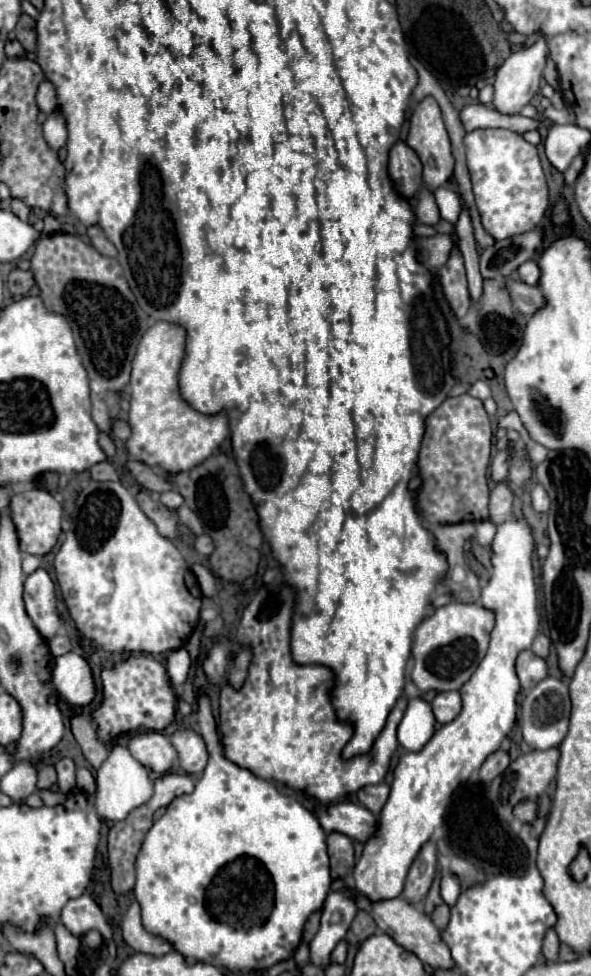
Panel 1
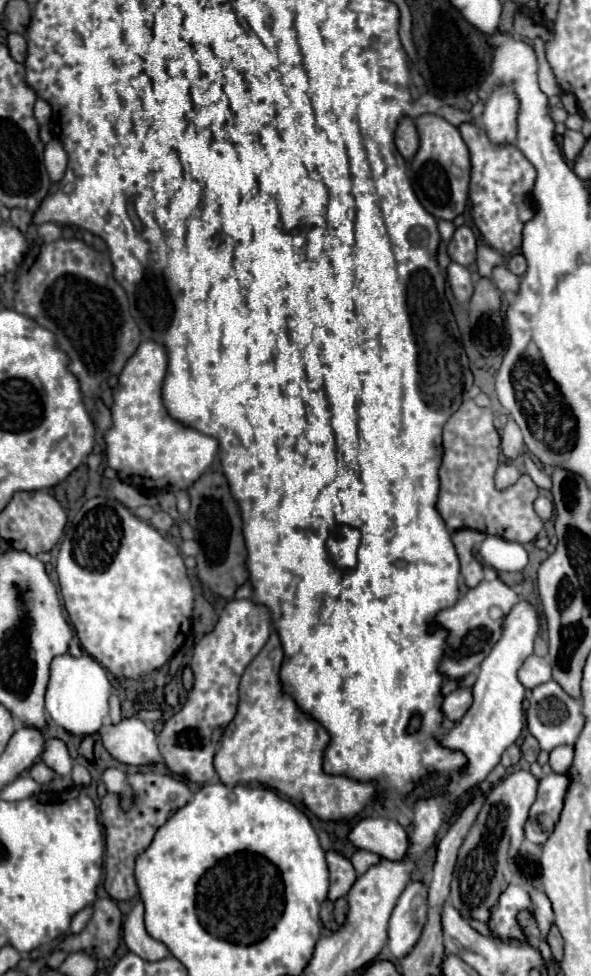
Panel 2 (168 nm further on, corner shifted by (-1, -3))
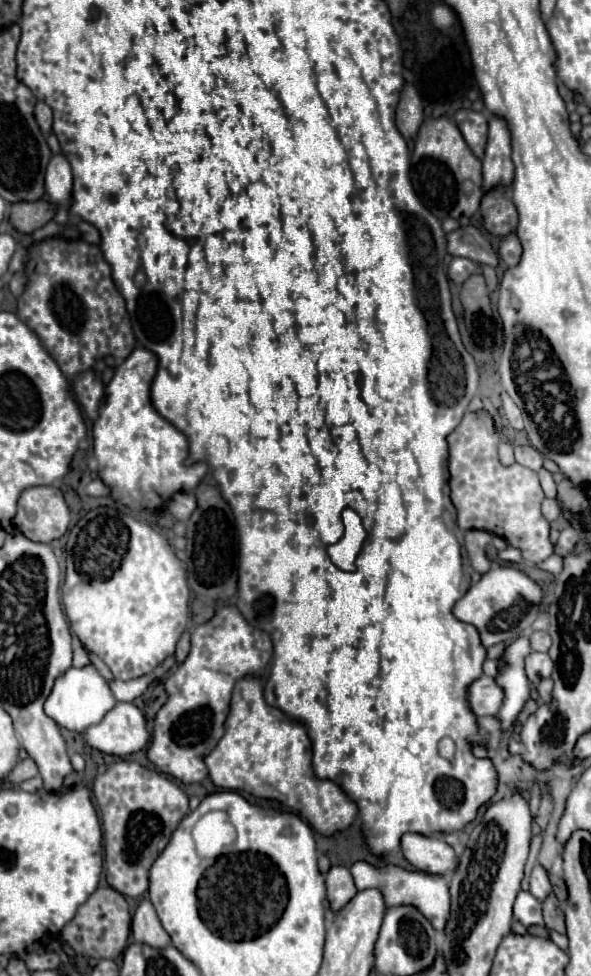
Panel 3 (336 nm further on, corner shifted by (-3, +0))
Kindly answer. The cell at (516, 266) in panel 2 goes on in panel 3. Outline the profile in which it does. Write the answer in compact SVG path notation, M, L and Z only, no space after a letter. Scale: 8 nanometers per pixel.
M511 233L509 237L503 237L501 247L499 247L499 255L507 267L517 265L521 259L521 253L523 253L523 249L521 249L521 243L515 233Z

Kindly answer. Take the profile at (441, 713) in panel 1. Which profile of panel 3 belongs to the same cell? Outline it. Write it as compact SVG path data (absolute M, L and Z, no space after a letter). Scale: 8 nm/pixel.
M483 675L469 685L467 699L469 699L471 711L477 717L495 715L497 709L501 707L501 689L497 689L497 685L493 685L493 677Z

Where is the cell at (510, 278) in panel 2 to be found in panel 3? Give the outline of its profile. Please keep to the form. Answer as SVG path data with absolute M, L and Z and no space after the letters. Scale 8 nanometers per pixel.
M473 225L459 227L457 231L447 233L447 251L453 257L465 257L475 263L483 263L491 267L497 267L499 263L497 253L493 251L487 237Z

